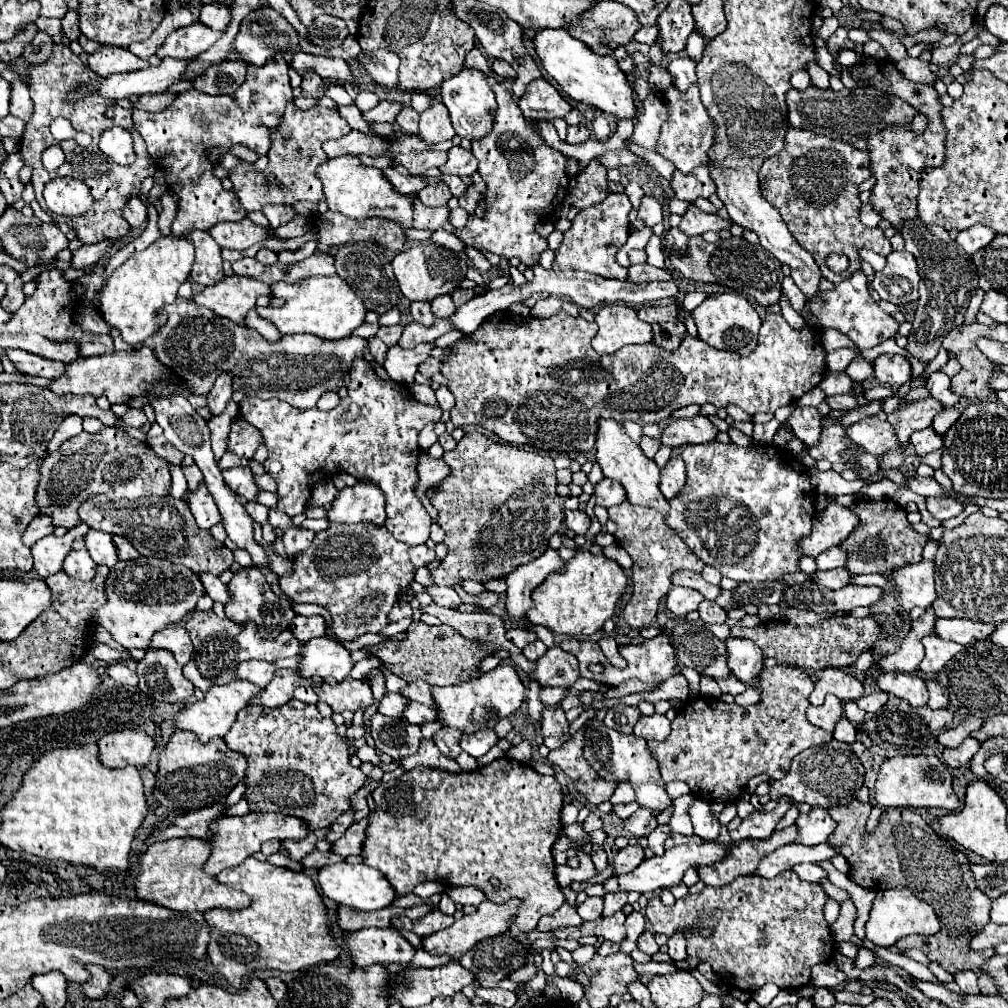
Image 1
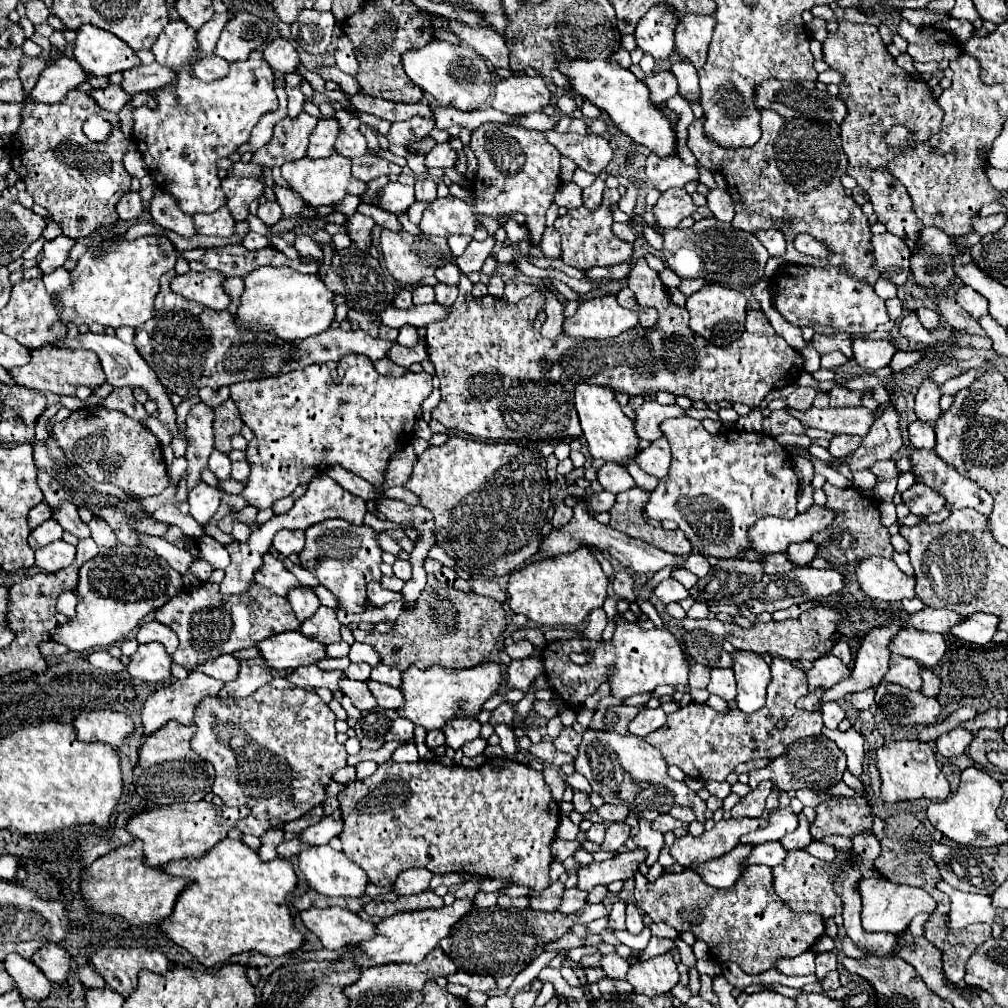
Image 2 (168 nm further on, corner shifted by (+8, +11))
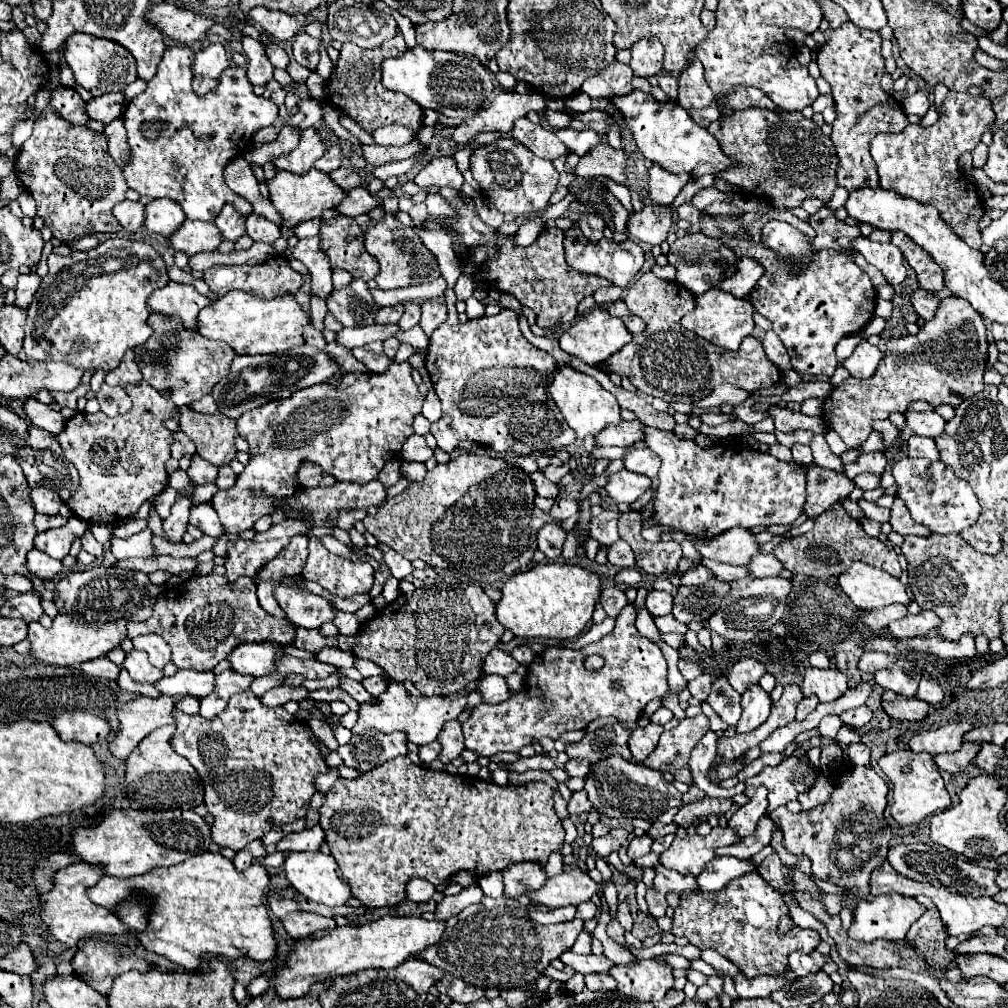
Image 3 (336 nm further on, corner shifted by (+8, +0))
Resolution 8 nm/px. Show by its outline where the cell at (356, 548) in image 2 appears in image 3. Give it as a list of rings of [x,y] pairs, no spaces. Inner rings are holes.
[[[319,538],[309,540],[309,556],[301,574],[305,580],[317,582],[327,592],[341,598],[367,594],[373,586],[373,568],[369,564],[347,562],[331,554],[327,548],[323,548]]]

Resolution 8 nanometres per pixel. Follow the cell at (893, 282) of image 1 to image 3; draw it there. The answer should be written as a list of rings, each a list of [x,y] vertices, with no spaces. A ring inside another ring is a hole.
[[[859,236],[851,240],[851,246],[855,252],[863,254],[869,264],[879,268],[889,284],[897,286],[905,280],[903,254],[901,250],[897,250],[895,244],[879,244],[879,242],[871,242],[869,238]]]

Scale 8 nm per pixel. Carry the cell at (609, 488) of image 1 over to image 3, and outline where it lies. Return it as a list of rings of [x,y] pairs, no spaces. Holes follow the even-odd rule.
[[[621,470],[621,472],[615,472],[609,476],[609,482],[607,482],[607,492],[609,496],[615,500],[615,502],[635,502],[645,490],[651,488],[651,480],[643,474],[635,474],[635,472],[629,472],[629,470]]]

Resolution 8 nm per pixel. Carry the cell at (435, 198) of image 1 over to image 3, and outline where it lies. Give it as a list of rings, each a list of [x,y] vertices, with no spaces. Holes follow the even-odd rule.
[[[421,202],[421,204],[413,204],[413,208],[409,210],[409,216],[411,216],[415,228],[421,228],[423,222],[425,222],[425,218],[427,218],[427,208],[425,208],[425,204],[423,204],[423,202]]]

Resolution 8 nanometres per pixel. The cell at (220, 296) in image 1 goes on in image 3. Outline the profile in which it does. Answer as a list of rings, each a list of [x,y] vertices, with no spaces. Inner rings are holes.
[[[169,282],[165,288],[159,288],[151,294],[147,304],[155,314],[175,316],[185,328],[197,328],[197,314],[201,308],[209,306],[211,300],[189,284]]]

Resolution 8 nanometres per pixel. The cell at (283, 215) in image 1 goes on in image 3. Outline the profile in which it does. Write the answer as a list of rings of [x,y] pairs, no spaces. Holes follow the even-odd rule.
[[[255,212],[247,216],[245,228],[247,228],[247,234],[249,234],[255,242],[273,244],[273,242],[281,236],[281,230],[277,228],[277,224],[265,220],[263,216],[259,216],[259,214],[255,214]]]

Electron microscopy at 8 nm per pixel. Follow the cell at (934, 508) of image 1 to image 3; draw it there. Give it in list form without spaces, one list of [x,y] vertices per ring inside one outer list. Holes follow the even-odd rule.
[[[895,500],[893,508],[891,508],[891,528],[893,532],[901,534],[901,536],[909,536],[909,534],[915,534],[915,536],[929,536],[929,528],[925,528],[923,524],[917,524],[911,516],[909,516],[909,510],[905,508],[905,504],[901,504],[901,500]]]

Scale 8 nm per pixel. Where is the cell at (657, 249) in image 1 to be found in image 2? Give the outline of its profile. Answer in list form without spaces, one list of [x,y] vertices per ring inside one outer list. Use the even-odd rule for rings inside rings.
[[[637,259],[633,263],[629,273],[629,289],[641,297],[641,303],[667,303],[667,331],[657,325],[651,329],[635,327],[615,339],[593,339],[591,345],[579,345],[577,341],[565,337],[565,333],[561,333],[555,341],[543,339],[533,327],[537,313],[545,307],[545,295],[541,291],[531,293],[519,303],[507,303],[505,299],[491,295],[467,301],[463,297],[463,283],[459,283],[459,297],[453,303],[449,319],[445,323],[431,323],[425,337],[427,353],[441,379],[439,389],[443,395],[441,403],[431,413],[433,419],[451,431],[461,431],[473,437],[557,443],[581,437],[581,425],[573,405],[575,383],[605,385],[615,393],[623,391],[629,397],[653,397],[659,391],[669,391],[689,399],[703,399],[705,403],[745,403],[755,407],[769,391],[791,385],[797,369],[803,373],[801,353],[787,345],[761,309],[749,311],[749,325],[739,341],[733,341],[729,347],[717,347],[689,329],[687,309],[681,309],[669,301],[657,271],[653,271],[645,259]]]

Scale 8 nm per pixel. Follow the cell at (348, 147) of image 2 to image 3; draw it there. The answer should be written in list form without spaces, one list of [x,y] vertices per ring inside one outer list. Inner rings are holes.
[[[331,146],[331,148],[323,154],[323,158],[319,158],[313,166],[319,168],[319,170],[323,170],[323,172],[331,172],[331,170],[335,170],[335,168],[341,166],[341,160],[343,160],[341,148],[339,148],[339,146]]]

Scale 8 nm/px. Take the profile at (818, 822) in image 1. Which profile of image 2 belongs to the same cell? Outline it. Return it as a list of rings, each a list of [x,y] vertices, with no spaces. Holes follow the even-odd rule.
[[[793,797],[789,807],[777,807],[769,813],[769,825],[761,831],[753,831],[747,833],[745,837],[741,837],[741,843],[769,843],[769,841],[779,841],[781,837],[785,837],[787,833],[793,833],[799,825],[797,815],[803,811],[803,803]]]

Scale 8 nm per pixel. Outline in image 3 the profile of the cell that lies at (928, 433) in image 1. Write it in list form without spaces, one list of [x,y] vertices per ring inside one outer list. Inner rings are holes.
[[[911,436],[909,438],[909,456],[911,458],[927,458],[927,460],[939,460],[939,450],[933,438],[925,436]]]

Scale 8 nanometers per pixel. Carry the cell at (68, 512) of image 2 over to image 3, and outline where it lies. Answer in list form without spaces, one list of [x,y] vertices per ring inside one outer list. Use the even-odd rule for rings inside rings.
[[[37,484],[37,486],[31,486],[29,488],[29,498],[33,502],[33,508],[41,514],[59,514],[59,506],[63,504],[57,490],[53,488],[47,488],[43,484]]]

